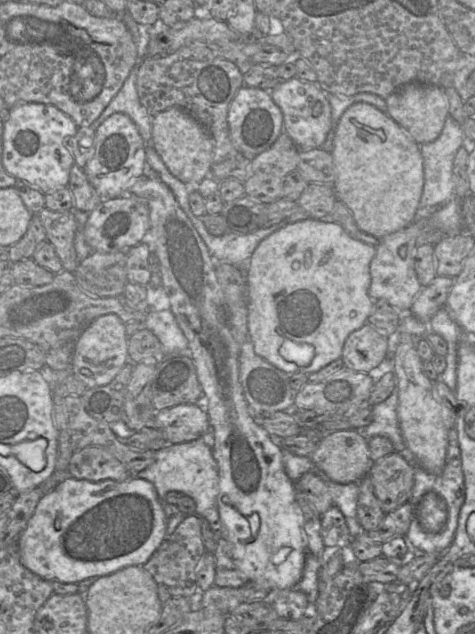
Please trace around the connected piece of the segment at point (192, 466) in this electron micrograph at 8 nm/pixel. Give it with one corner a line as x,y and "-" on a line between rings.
209,430
201,438
186,443
168,444
155,451
155,461
148,468
134,476
152,483
161,501
171,491
191,497
195,501
194,514
205,518
213,531
215,541
225,538
225,529
218,510
219,475
218,466
212,454
213,435

